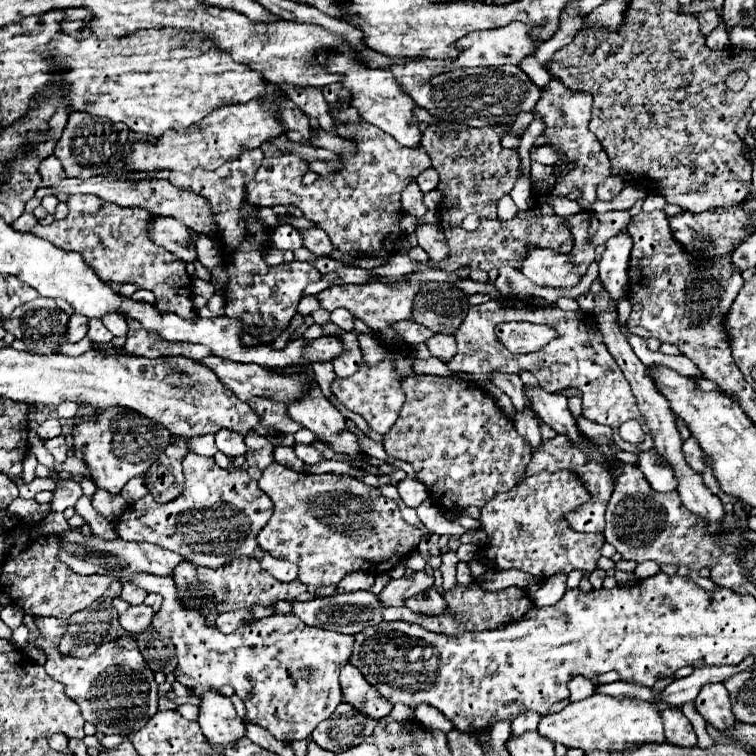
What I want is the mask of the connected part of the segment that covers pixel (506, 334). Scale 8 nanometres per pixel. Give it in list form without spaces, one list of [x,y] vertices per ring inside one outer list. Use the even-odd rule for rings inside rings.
[[[500,323],[496,327],[498,341],[510,353],[532,353],[547,345],[558,336],[558,331],[548,325],[534,323]]]

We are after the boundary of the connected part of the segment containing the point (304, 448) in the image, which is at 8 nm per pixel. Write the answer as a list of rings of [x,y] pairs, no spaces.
[[[296,443],[296,445],[294,445],[294,453],[296,453],[296,457],[302,459],[306,465],[314,465],[314,463],[322,461],[322,455],[320,455],[312,445]]]

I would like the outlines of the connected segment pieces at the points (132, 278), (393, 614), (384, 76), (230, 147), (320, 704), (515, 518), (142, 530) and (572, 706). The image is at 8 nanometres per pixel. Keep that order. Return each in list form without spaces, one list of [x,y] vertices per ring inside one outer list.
[[[70,195],[68,207],[70,213],[66,219],[54,221],[46,227],[36,225],[32,233],[64,251],[82,253],[86,263],[106,283],[134,283],[140,289],[150,289],[156,295],[154,305],[158,311],[176,313],[188,321],[196,319],[192,279],[185,270],[185,263],[148,237],[148,221],[154,217],[150,211],[140,207],[120,207],[98,199],[96,195]]]
[[[476,581],[466,587],[452,587],[450,591],[444,591],[444,599],[448,603],[448,613],[442,617],[428,617],[422,613],[414,613],[408,607],[386,607],[382,613],[386,621],[406,621],[406,623],[418,623],[430,631],[446,633],[446,635],[462,635],[466,631],[482,631],[482,629],[498,629],[500,625],[506,625],[510,621],[518,621],[524,617],[526,611],[534,607],[532,599],[518,587],[506,587],[500,591],[486,591]]]
[[[328,53],[318,55],[316,63],[326,67],[328,71],[342,75],[342,85],[352,93],[350,103],[352,103],[352,107],[356,107],[356,111],[360,113],[360,117],[364,121],[368,121],[368,123],[380,127],[384,133],[392,135],[402,147],[418,147],[420,145],[422,131],[420,131],[418,119],[414,117],[416,103],[412,101],[410,95],[406,95],[402,91],[402,87],[398,87],[396,79],[390,71],[370,69],[346,55],[328,55]]]
[[[254,99],[250,103],[220,107],[218,111],[210,113],[200,123],[196,123],[194,127],[186,129],[184,133],[170,131],[170,135],[162,135],[162,139],[158,139],[156,145],[134,143],[132,151],[124,159],[124,169],[150,173],[150,171],[164,171],[164,169],[192,171],[192,169],[200,167],[200,169],[212,171],[224,163],[234,161],[240,153],[256,149],[264,141],[274,139],[280,133],[284,133],[284,127],[278,123],[276,115],[278,115],[278,109],[270,111],[258,99]]]
[[[164,597],[152,625],[162,637],[172,639],[178,653],[174,677],[184,687],[202,697],[212,689],[232,685],[246,705],[246,719],[270,731],[278,741],[308,739],[318,723],[342,703],[338,675],[352,655],[352,635],[310,627],[296,615],[272,615],[224,635],[208,627],[198,611],[186,611],[170,597]]]
[[[572,471],[538,473],[522,485],[496,495],[482,507],[482,529],[492,537],[480,553],[486,555],[496,569],[518,569],[534,577],[551,577],[558,571],[594,571],[600,559],[604,535],[570,531],[564,515],[578,509],[590,499],[590,493]]]
[[[188,453],[183,460],[184,493],[166,503],[154,503],[148,493],[140,501],[126,507],[118,519],[118,537],[124,541],[146,541],[180,553],[186,561],[204,567],[222,567],[234,557],[254,555],[262,557],[260,563],[276,579],[288,583],[298,577],[298,567],[288,561],[280,561],[260,549],[256,535],[272,517],[270,497],[258,487],[258,483],[242,469],[228,471],[214,463],[212,457]]]
[[[594,693],[592,697],[578,701],[578,703],[568,703],[560,713],[554,715],[544,715],[538,727],[538,733],[542,737],[548,737],[554,743],[562,743],[568,749],[584,749],[584,751],[594,751],[594,749],[602,749],[602,751],[626,751],[632,745],[642,745],[642,743],[662,743],[664,739],[664,727],[662,727],[662,717],[660,717],[660,709],[656,703],[648,703],[642,699],[622,699],[618,701],[616,697],[610,695],[602,695],[602,693]]]

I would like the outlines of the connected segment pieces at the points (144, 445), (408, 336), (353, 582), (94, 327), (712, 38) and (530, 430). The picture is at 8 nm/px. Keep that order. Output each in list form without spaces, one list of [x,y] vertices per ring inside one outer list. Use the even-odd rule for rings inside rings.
[[[80,407],[78,425],[74,429],[74,447],[82,451],[82,459],[88,465],[90,477],[98,489],[118,495],[122,487],[138,475],[144,475],[158,455],[170,445],[170,433],[162,425],[136,415],[136,411],[122,411],[112,407],[110,411],[94,411],[94,407]]]
[[[402,321],[398,323],[398,331],[402,331],[402,337],[406,339],[406,343],[410,345],[418,345],[418,343],[426,343],[434,333],[428,327],[422,327],[414,321]]]
[[[356,571],[356,573],[350,573],[348,577],[344,577],[344,593],[350,589],[350,591],[358,591],[358,589],[370,589],[374,585],[374,575],[370,573],[364,573],[364,571]]]
[[[90,319],[90,329],[88,329],[88,339],[92,343],[110,343],[112,341],[112,333],[102,325],[100,319]]]
[[[720,16],[720,25],[706,37],[706,45],[710,49],[726,49],[728,47],[728,39],[726,39],[726,28],[722,17]]]
[[[524,409],[524,411],[518,411],[516,413],[516,419],[514,419],[514,427],[516,431],[528,439],[528,443],[534,447],[538,447],[538,443],[542,443],[542,437],[540,437],[540,419],[538,415],[532,411],[532,409]]]

